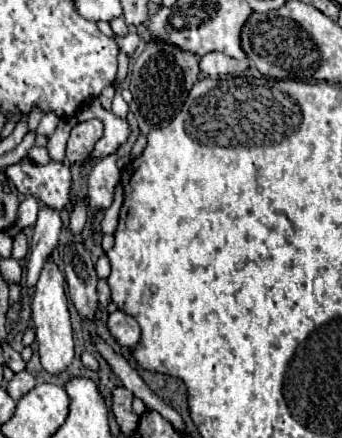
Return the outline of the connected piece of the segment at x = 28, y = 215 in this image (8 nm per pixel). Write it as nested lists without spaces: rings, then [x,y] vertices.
[[[21,197],[21,205],[17,211],[17,227],[21,227],[21,229],[31,227],[37,219],[37,211],[39,211],[37,197]]]

